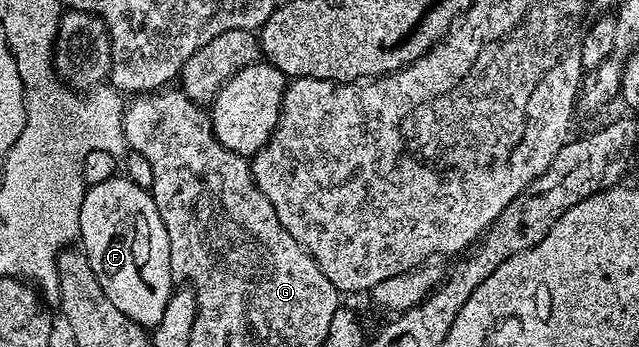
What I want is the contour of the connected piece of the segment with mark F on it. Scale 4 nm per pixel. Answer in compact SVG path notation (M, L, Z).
M112 178L90 185L81 202L78 239L83 240L82 251L86 252L89 266L93 266L93 274L97 282L101 282L101 290L105 290L109 302L133 322L148 330L154 329L165 314L165 306L173 291L173 277L169 262L169 234L165 234L165 222L161 222L161 214L150 191L126 178Z

